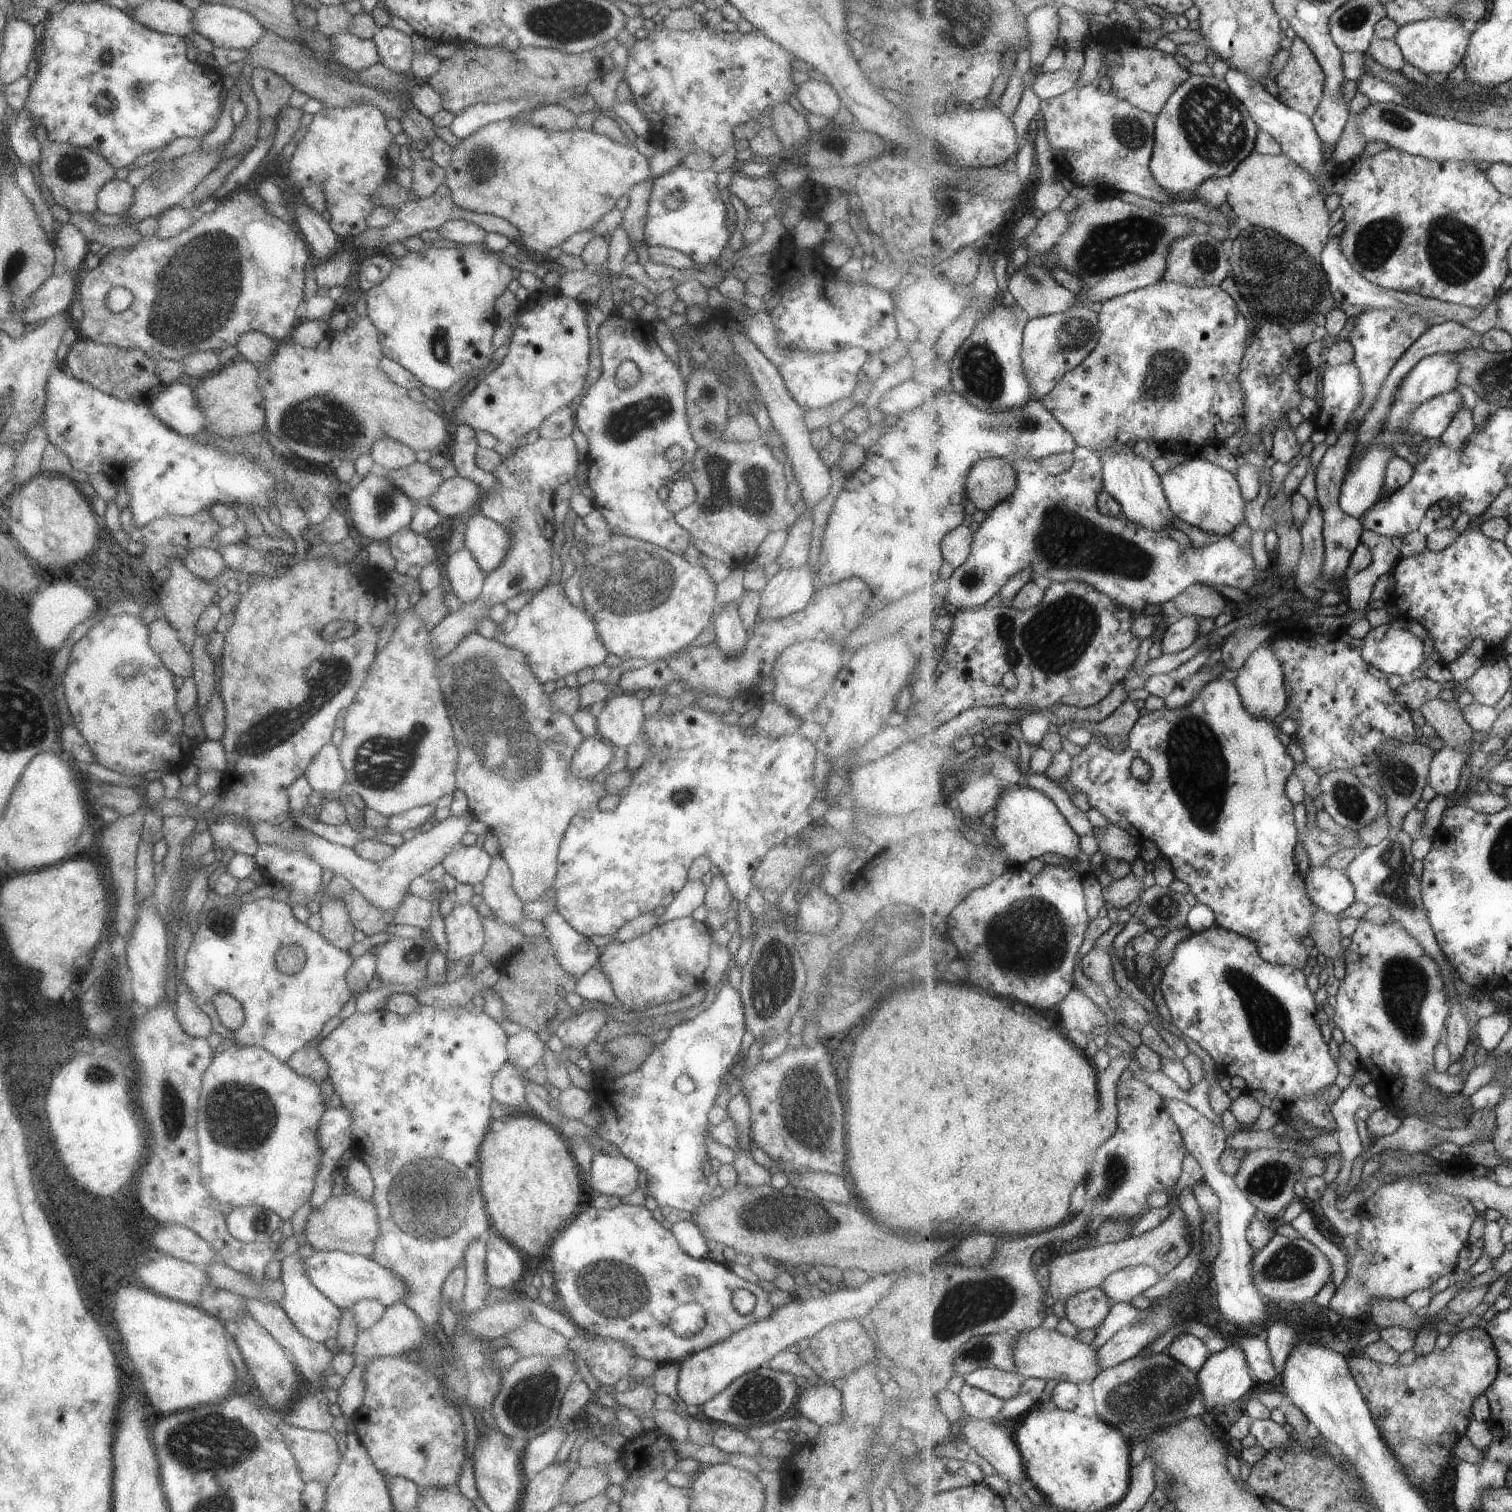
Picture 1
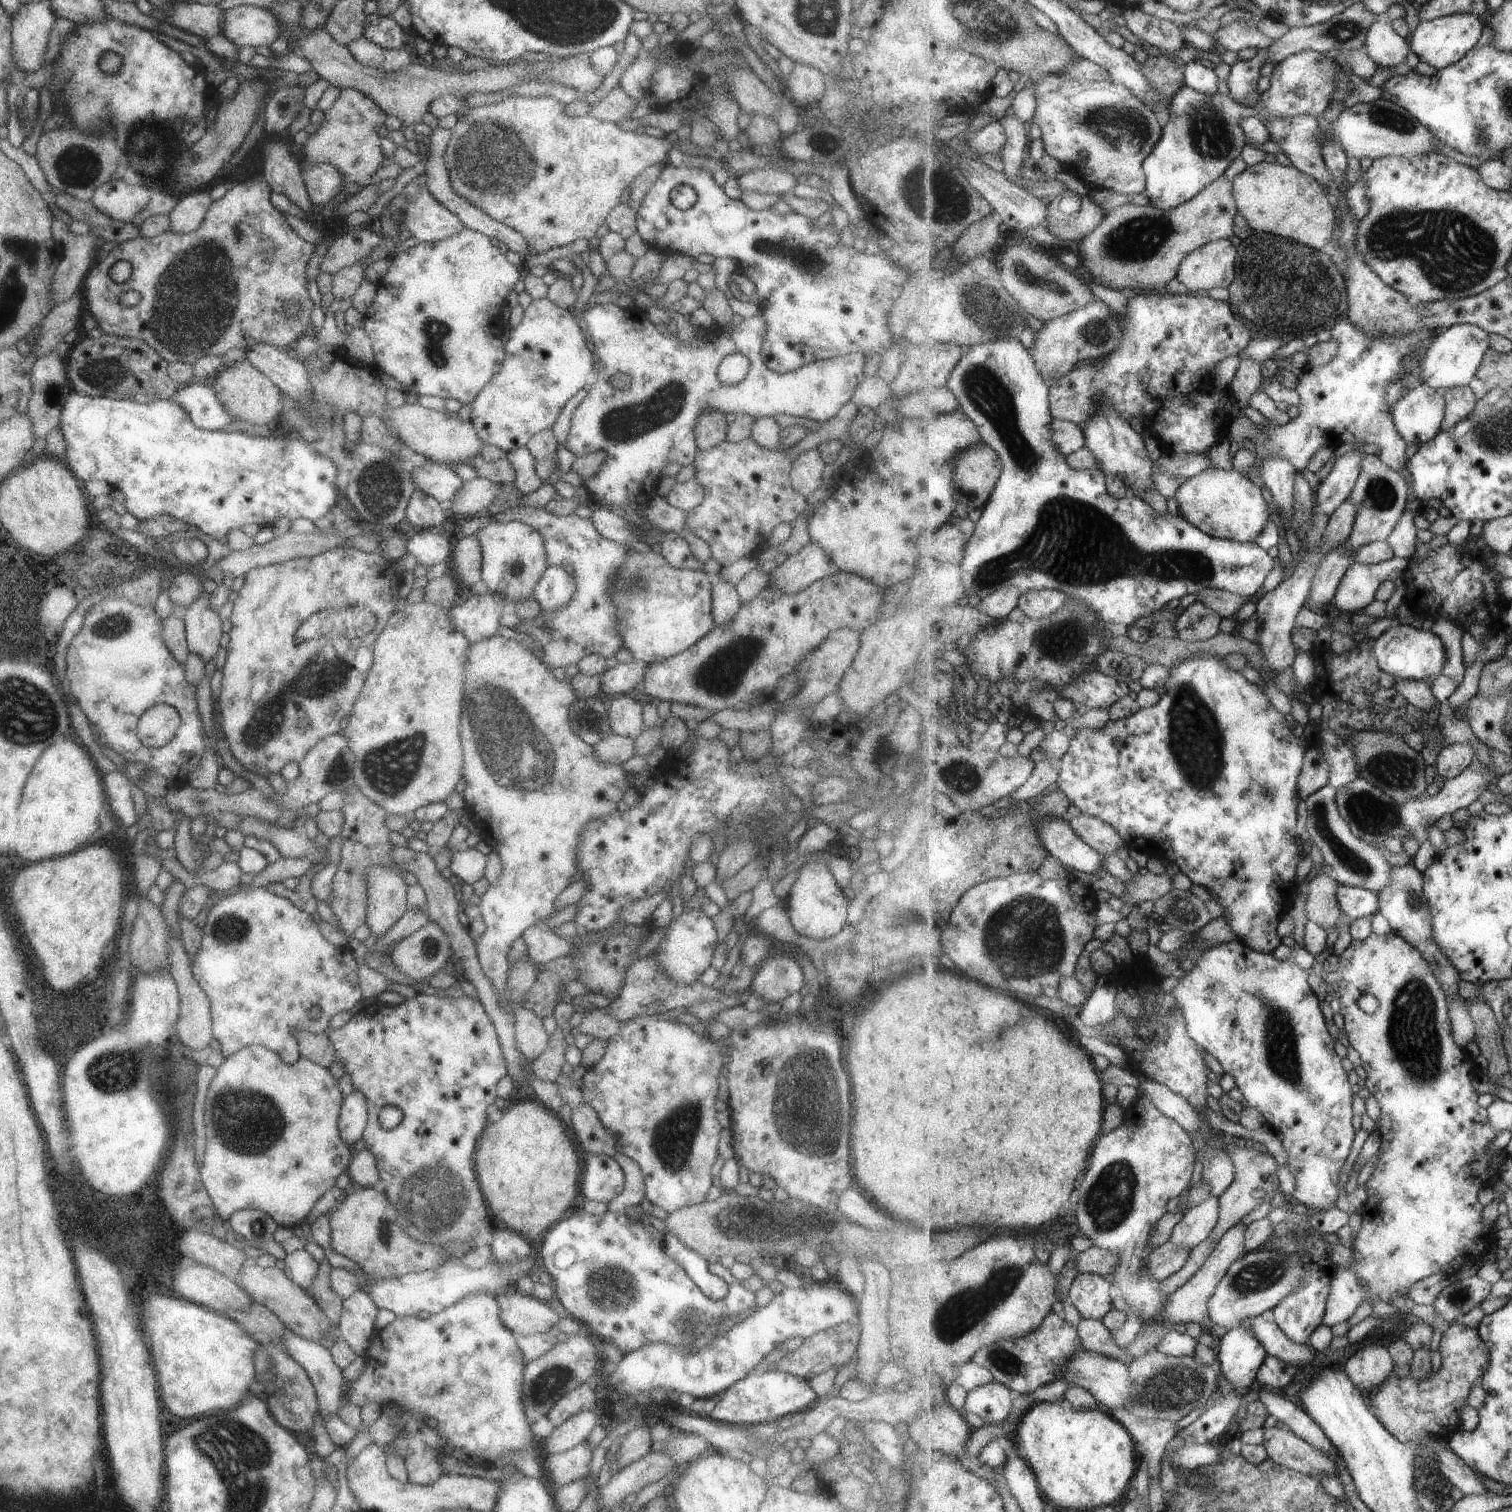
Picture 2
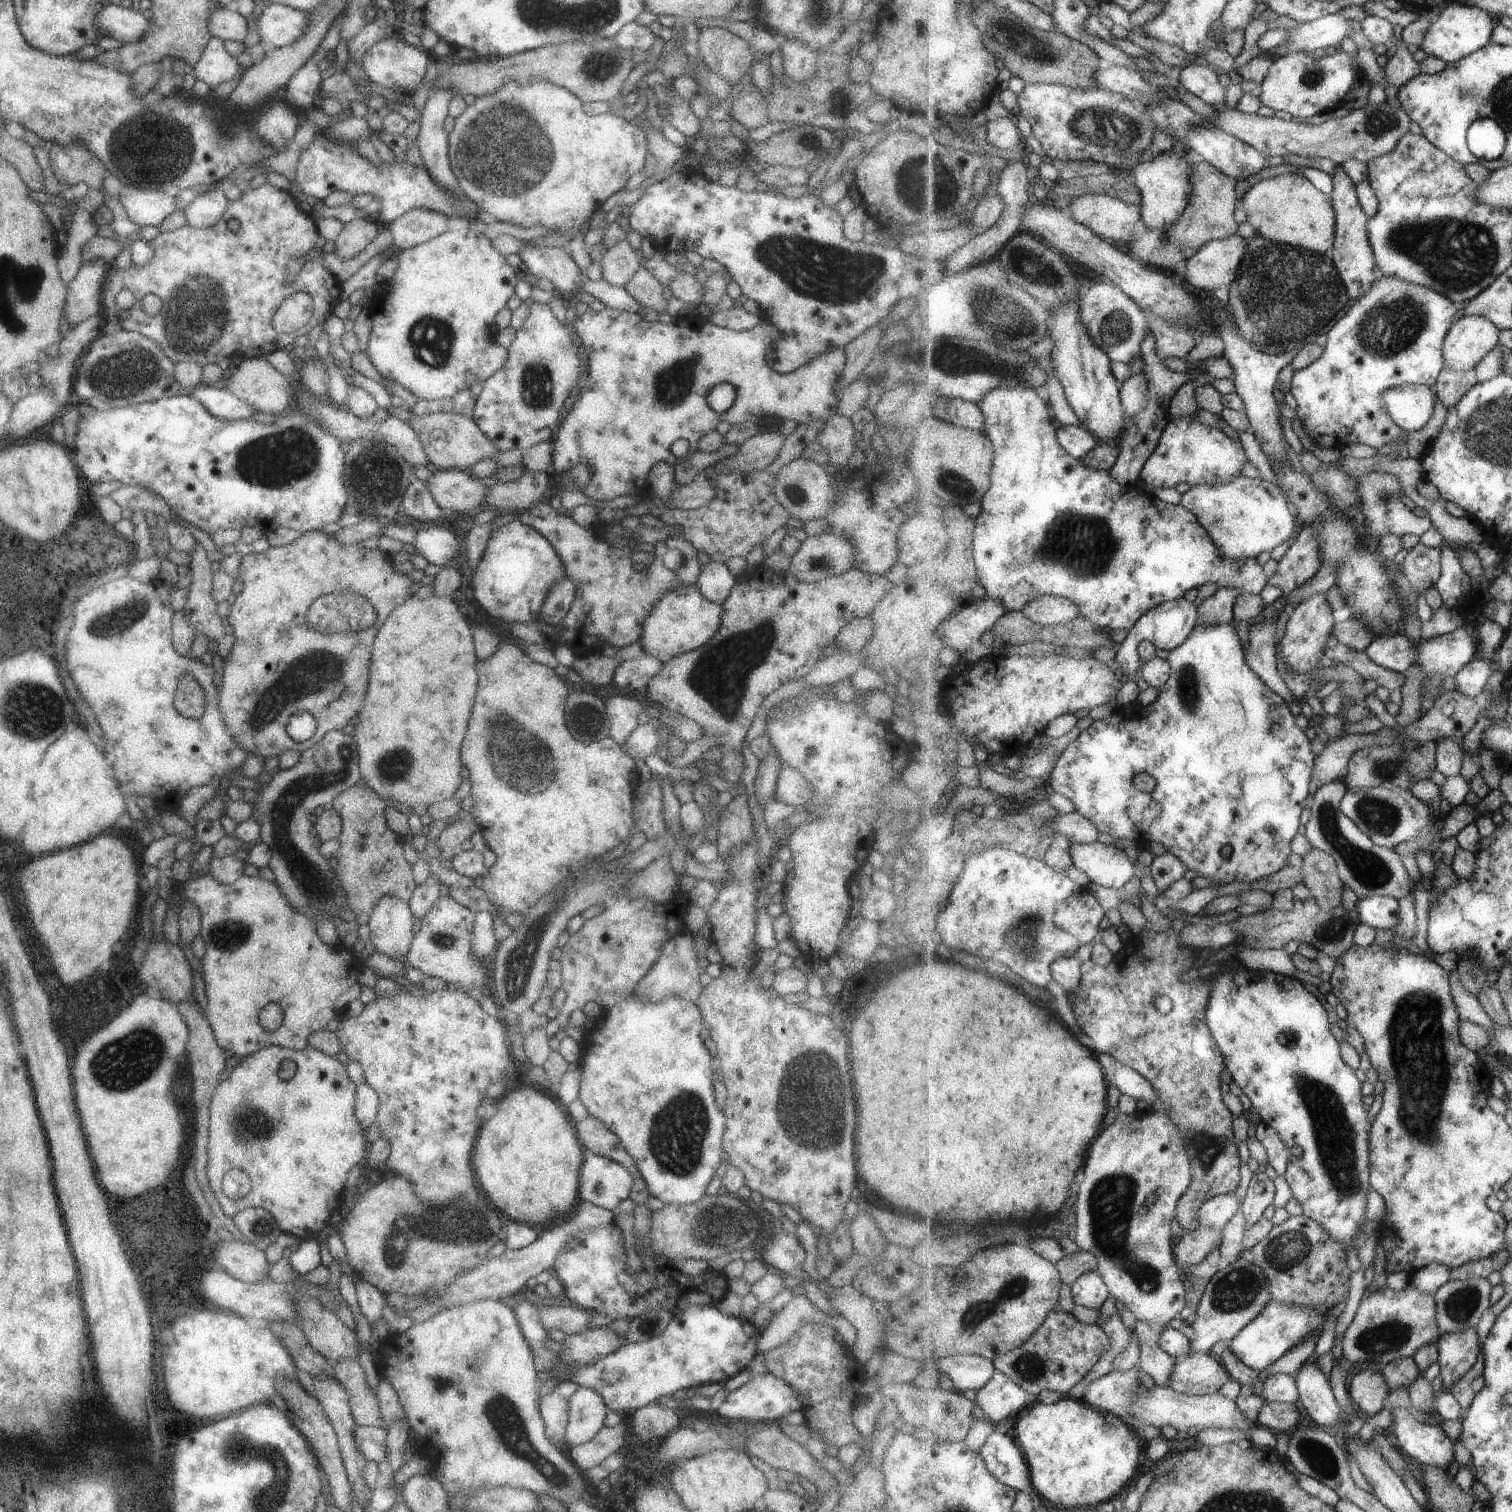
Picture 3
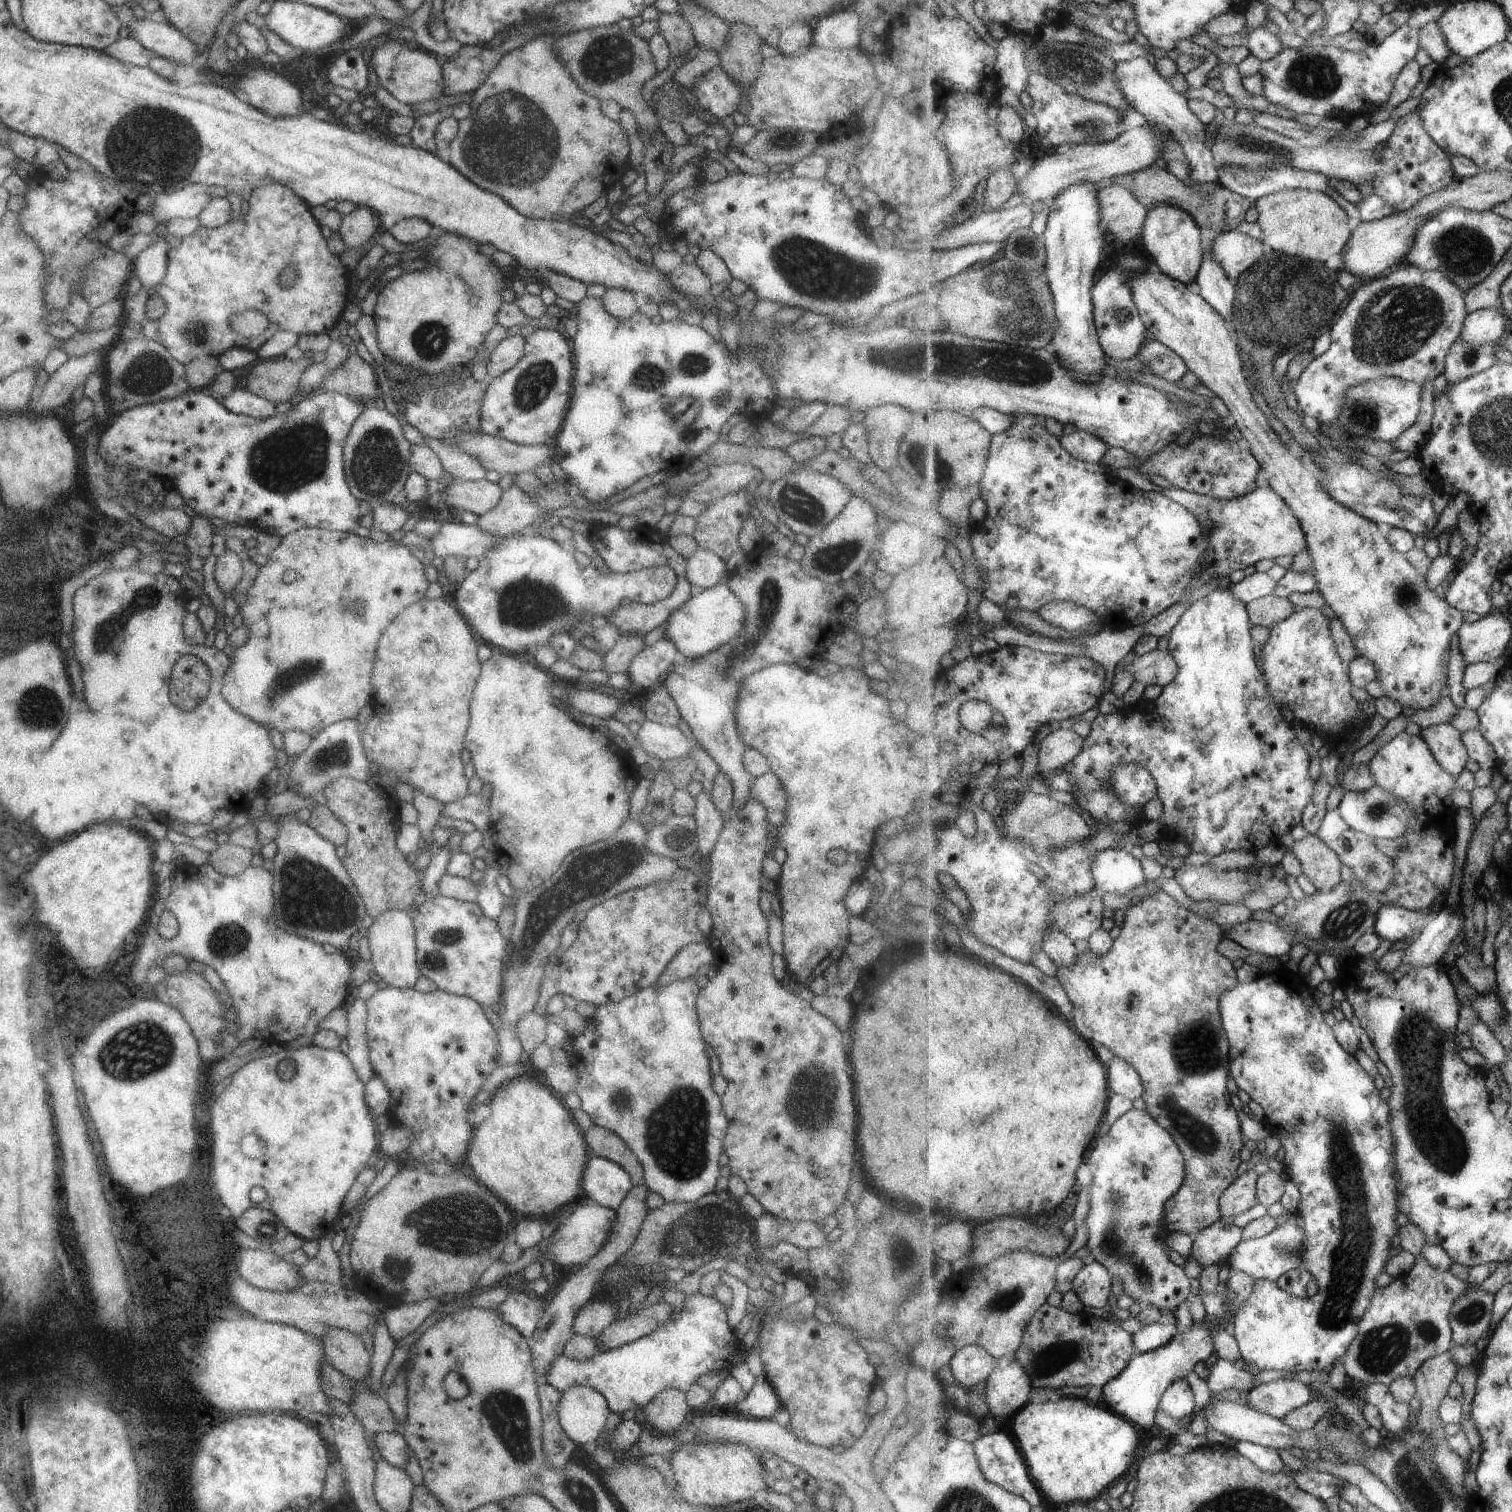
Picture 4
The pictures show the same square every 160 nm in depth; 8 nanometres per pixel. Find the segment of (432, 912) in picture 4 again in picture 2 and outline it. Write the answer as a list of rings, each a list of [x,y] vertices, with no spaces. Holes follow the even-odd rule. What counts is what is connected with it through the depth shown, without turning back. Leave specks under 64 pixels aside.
[[[427,921],[421,928],[398,940],[391,946],[389,952],[390,961],[396,966],[401,974],[410,979],[420,981],[428,978],[430,974],[442,969],[446,962],[453,960],[452,950],[446,936],[436,923]]]

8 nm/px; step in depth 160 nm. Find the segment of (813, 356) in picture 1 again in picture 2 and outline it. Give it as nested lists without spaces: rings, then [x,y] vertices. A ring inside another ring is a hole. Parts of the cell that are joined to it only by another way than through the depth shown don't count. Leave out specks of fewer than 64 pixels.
[[[611,303],[597,305],[594,308],[586,308],[583,314],[578,314],[578,318],[590,352],[594,356],[594,368],[597,374],[591,376],[586,386],[585,397],[579,402],[571,416],[571,425],[563,446],[575,456],[602,452],[601,466],[585,482],[587,490],[593,494],[594,498],[600,500],[597,502],[601,506],[610,507],[609,510],[619,516],[625,514],[625,520],[633,524],[645,524],[640,540],[650,545],[650,550],[655,554],[659,552],[658,542],[664,532],[669,531],[649,526],[643,520],[643,514],[632,511],[634,502],[641,494],[643,496],[647,494],[645,498],[649,498],[649,490],[654,490],[655,484],[658,484],[661,477],[659,472],[665,462],[677,463],[679,466],[692,464],[698,451],[694,441],[693,427],[697,422],[697,417],[703,411],[715,409],[724,415],[733,412],[736,416],[752,416],[754,420],[759,417],[789,414],[824,422],[850,400],[856,384],[864,377],[862,366],[867,356],[862,352],[817,359],[786,373],[770,371],[760,357],[760,346],[764,341],[766,330],[761,314],[744,317],[739,324],[731,328],[727,335],[723,335],[719,329],[699,327],[689,343],[682,343],[673,331],[668,331],[666,334],[658,332],[655,325],[645,318],[644,311],[632,306],[622,307]],[[734,352],[748,358],[747,372],[735,384],[721,384],[716,377],[717,365],[724,356]],[[617,372],[629,375],[631,378],[629,390],[624,392],[613,390],[608,378]]]

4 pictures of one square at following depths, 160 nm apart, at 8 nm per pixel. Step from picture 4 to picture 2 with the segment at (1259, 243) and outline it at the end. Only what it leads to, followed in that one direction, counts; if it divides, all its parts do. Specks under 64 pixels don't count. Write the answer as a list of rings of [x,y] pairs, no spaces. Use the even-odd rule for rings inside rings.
[[[1219,239],[1188,254],[1181,263],[1176,280],[1190,292],[1228,288],[1237,276],[1238,247]]]

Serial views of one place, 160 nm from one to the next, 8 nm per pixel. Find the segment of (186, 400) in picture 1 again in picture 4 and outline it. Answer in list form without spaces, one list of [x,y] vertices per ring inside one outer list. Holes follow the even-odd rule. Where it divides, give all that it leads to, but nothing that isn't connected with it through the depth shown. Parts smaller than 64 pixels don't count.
[[[241,388],[233,390],[231,394],[227,394],[218,402],[229,412],[251,416],[255,419],[269,418],[275,414],[275,404]]]

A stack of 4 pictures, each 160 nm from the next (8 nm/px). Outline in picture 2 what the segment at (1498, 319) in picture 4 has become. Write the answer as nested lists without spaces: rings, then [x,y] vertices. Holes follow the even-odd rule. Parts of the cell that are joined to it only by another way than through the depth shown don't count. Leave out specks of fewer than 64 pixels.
[[[1463,323],[1453,325],[1443,330],[1428,348],[1422,362],[1422,382],[1439,391],[1442,395],[1446,390],[1455,387],[1464,387],[1470,384],[1476,377],[1481,363],[1484,361],[1485,353],[1491,348],[1491,333],[1481,327]]]

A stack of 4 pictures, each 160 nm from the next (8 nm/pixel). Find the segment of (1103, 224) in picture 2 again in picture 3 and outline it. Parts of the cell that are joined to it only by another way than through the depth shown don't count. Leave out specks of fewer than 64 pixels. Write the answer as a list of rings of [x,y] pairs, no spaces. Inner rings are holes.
[[[1209,161],[1196,162],[1192,166],[1193,192],[1190,194],[1188,208],[1176,224],[1172,233],[1162,235],[1161,231],[1152,229],[1142,220],[1137,223],[1137,230],[1132,230],[1132,237],[1126,240],[1125,252],[1134,259],[1168,271],[1169,276],[1175,274],[1181,262],[1187,262],[1198,250],[1201,250],[1211,241],[1222,241],[1237,234],[1239,222],[1235,214],[1240,207],[1240,192],[1238,191],[1238,178],[1221,172]]]

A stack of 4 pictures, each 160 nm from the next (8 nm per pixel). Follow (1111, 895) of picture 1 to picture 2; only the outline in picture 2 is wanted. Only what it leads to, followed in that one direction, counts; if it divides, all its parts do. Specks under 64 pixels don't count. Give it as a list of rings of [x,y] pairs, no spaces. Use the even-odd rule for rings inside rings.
[[[1147,872],[1136,874],[1126,884],[1125,906],[1133,907],[1141,902],[1156,901],[1173,890],[1172,878],[1167,873],[1162,875]]]

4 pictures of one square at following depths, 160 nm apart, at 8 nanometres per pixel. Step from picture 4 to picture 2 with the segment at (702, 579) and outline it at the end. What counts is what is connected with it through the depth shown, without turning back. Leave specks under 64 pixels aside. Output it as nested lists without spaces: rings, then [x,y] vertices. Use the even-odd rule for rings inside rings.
[[[718,574],[711,577],[711,616],[714,626],[726,625],[738,611],[740,600],[734,586],[723,582]]]

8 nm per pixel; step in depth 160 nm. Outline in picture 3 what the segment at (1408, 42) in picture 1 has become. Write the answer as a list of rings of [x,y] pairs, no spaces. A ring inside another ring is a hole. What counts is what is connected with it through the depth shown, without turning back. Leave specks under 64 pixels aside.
[[[1449,4],[1433,22],[1421,46],[1428,56],[1440,58],[1443,62],[1453,64],[1473,54],[1476,50],[1492,42],[1493,31],[1498,21],[1488,11],[1471,5]]]

